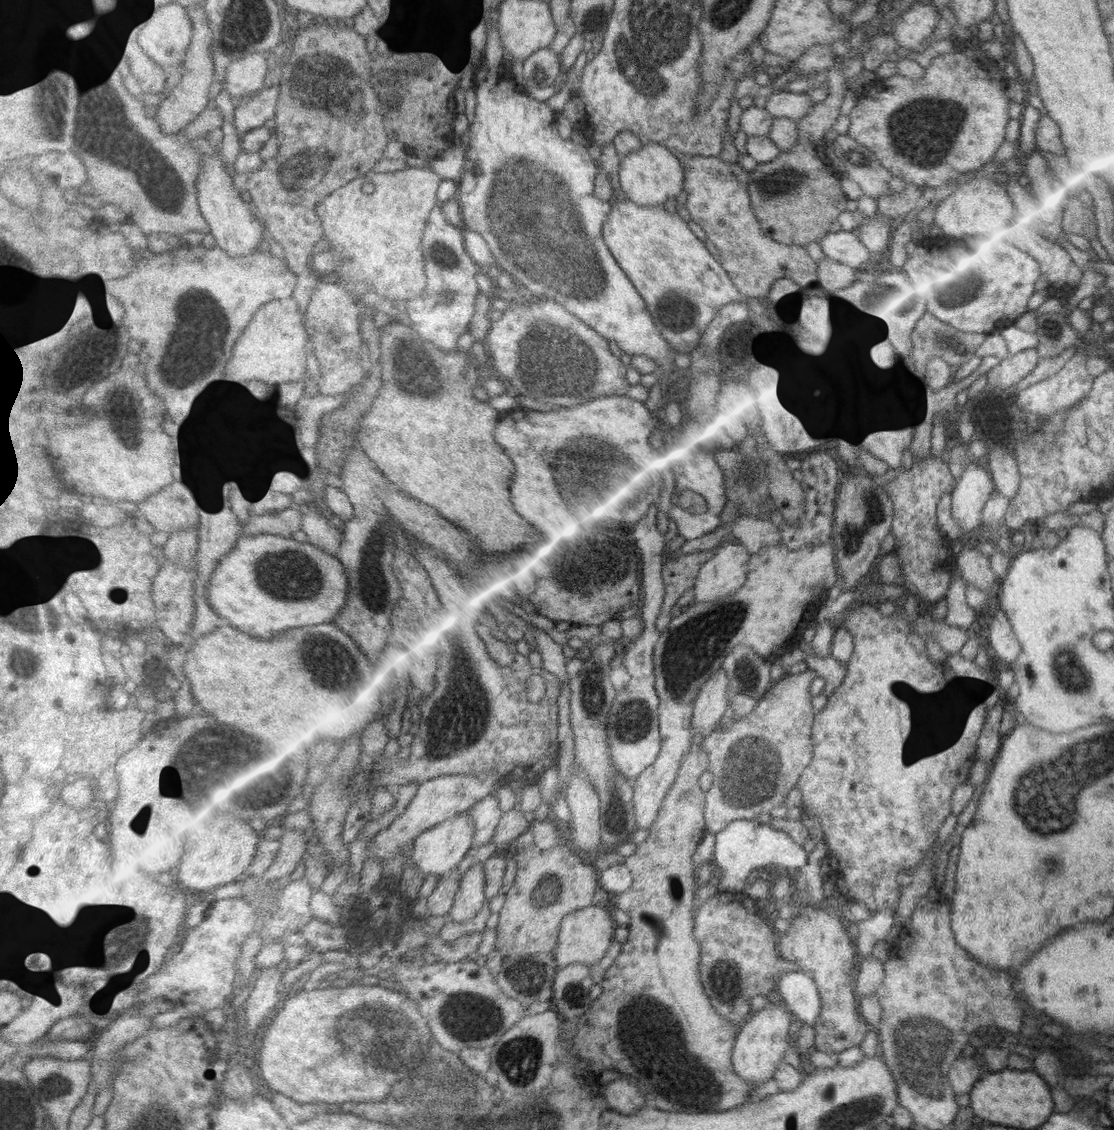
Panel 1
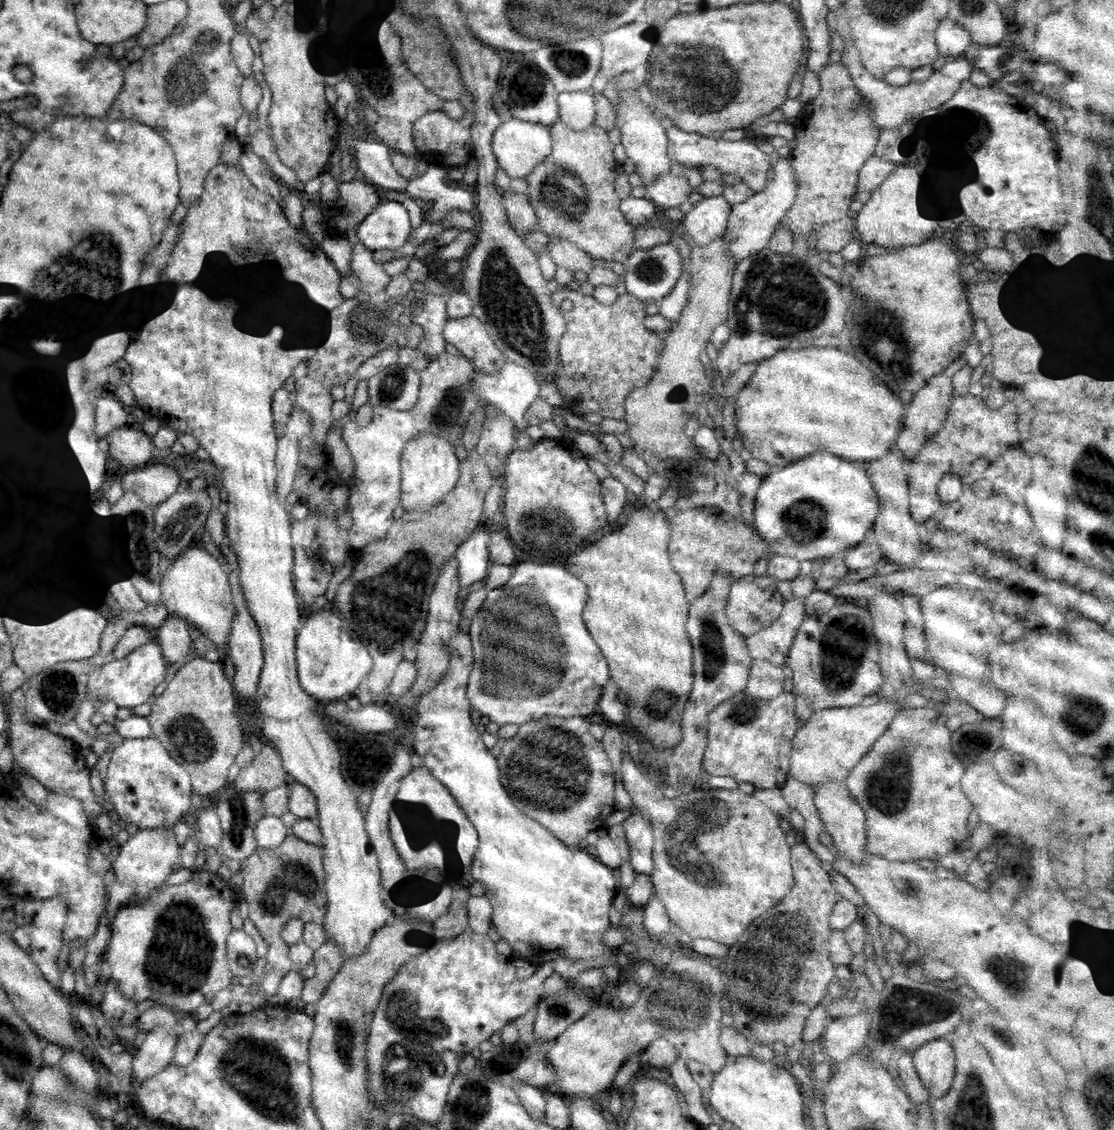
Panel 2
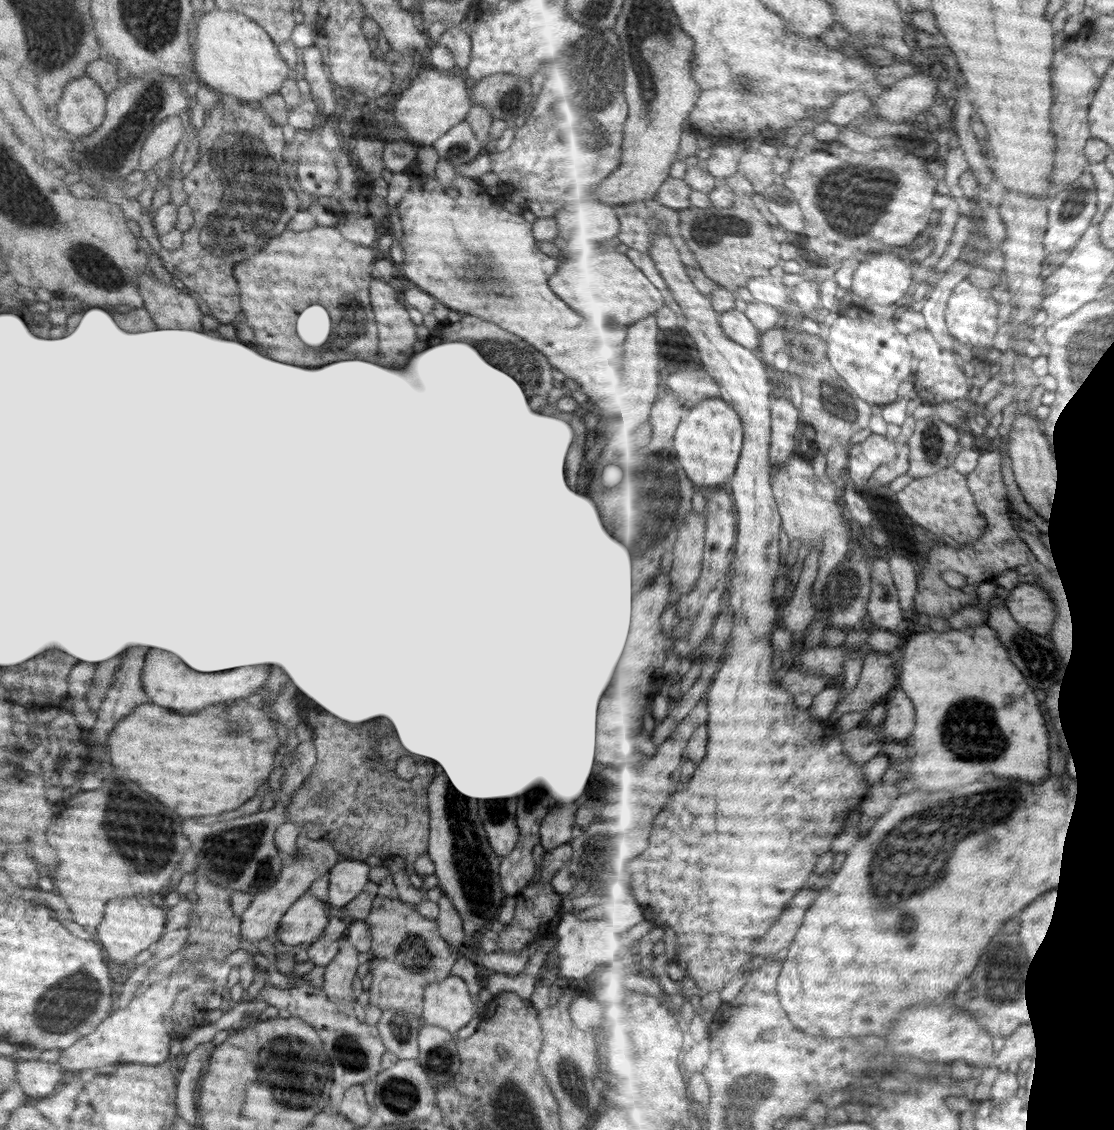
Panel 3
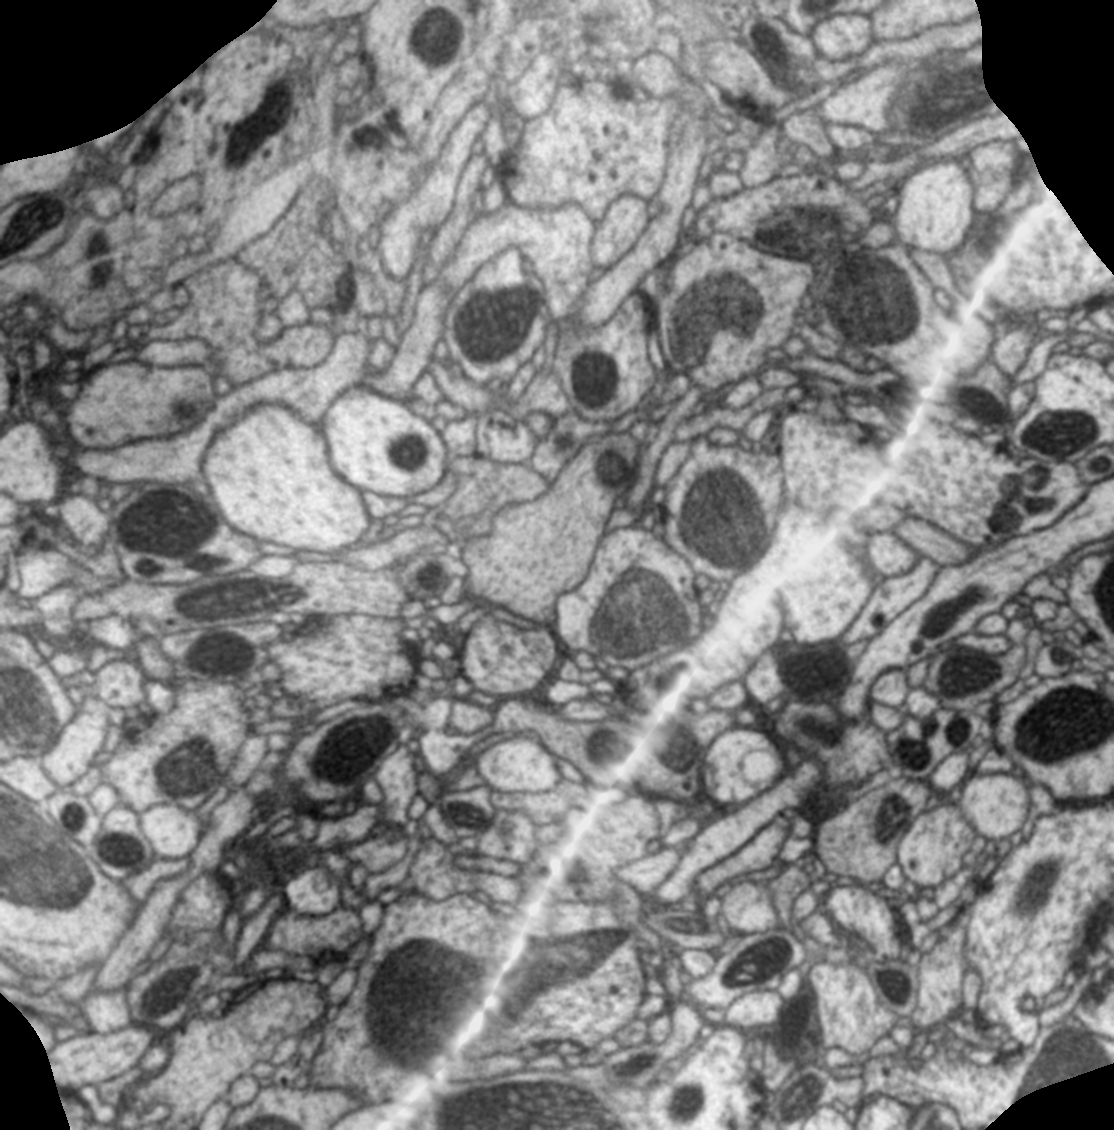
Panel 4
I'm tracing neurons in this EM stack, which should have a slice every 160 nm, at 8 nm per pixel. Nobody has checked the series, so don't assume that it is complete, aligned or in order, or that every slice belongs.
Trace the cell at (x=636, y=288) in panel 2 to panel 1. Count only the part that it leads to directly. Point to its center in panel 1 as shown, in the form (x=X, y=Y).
(x=488, y=818)

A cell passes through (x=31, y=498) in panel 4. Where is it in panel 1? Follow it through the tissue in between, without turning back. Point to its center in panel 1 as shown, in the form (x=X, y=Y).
(x=221, y=853)

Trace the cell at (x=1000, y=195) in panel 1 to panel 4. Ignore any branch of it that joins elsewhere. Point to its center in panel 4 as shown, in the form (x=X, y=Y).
(x=996, y=805)

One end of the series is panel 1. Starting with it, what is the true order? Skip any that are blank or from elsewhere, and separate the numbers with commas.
1, 3, 2, 4

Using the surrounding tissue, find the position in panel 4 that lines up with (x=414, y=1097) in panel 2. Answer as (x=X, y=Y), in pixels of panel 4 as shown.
(x=1081, y=478)

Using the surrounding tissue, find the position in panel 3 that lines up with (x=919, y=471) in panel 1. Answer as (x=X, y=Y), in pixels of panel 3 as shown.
(x=814, y=533)

